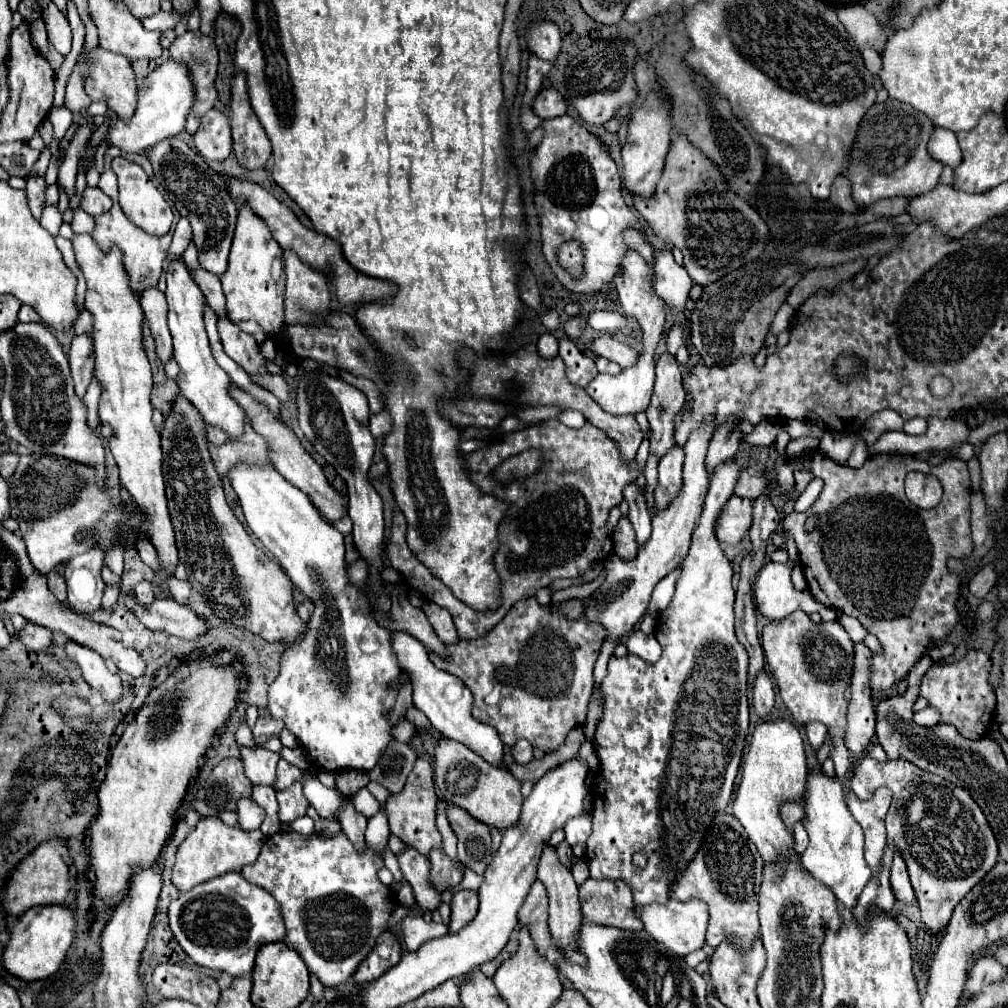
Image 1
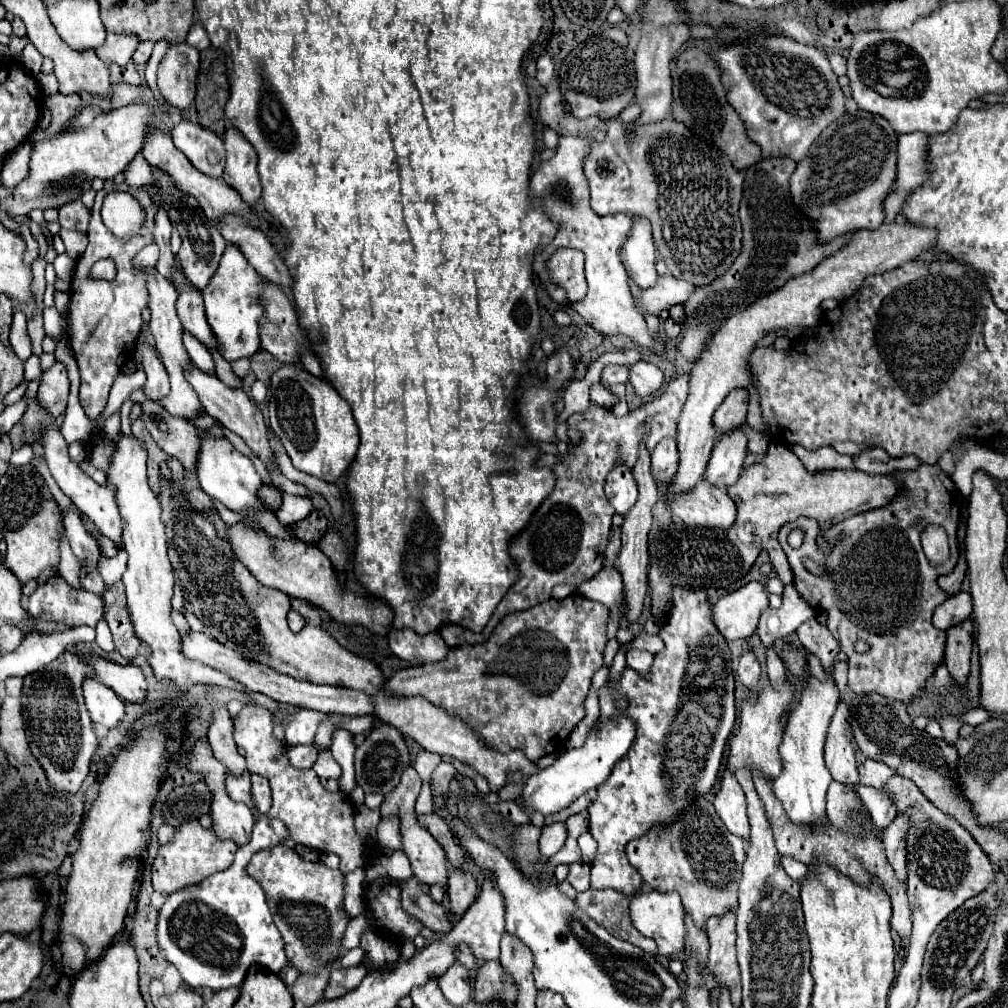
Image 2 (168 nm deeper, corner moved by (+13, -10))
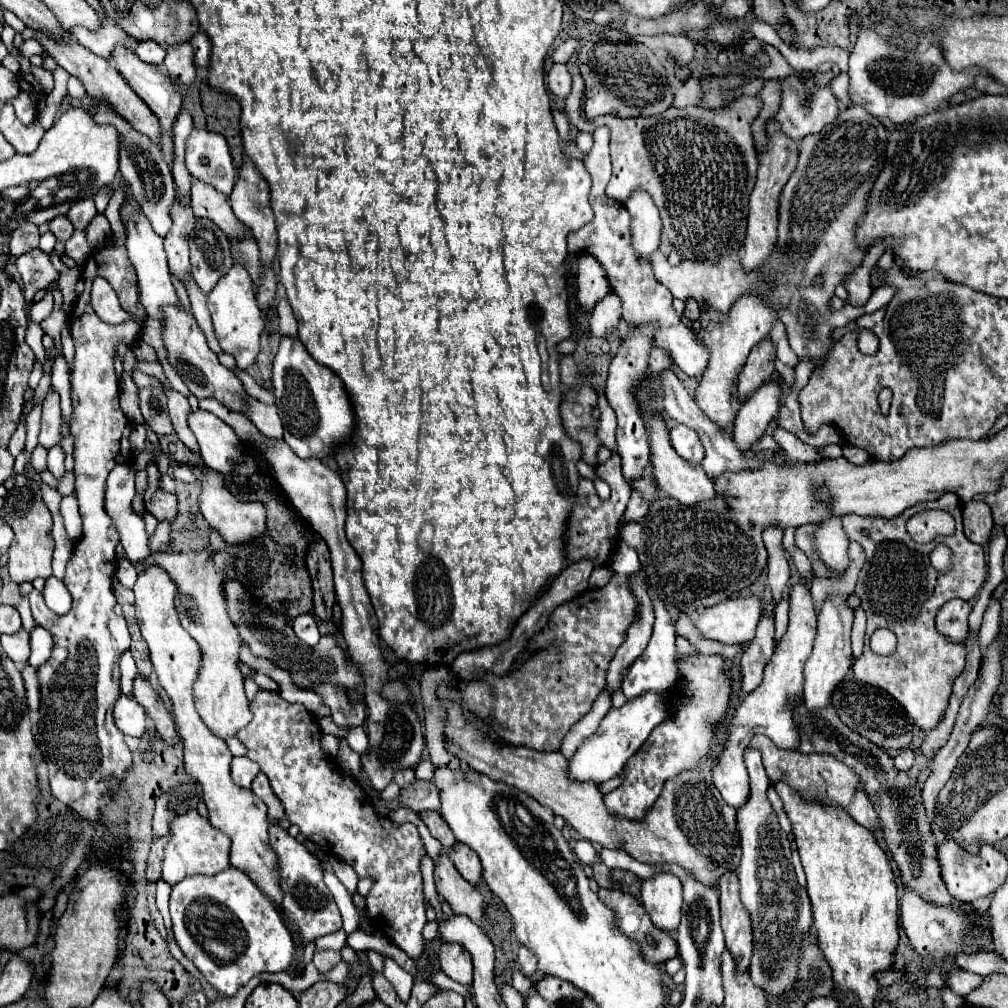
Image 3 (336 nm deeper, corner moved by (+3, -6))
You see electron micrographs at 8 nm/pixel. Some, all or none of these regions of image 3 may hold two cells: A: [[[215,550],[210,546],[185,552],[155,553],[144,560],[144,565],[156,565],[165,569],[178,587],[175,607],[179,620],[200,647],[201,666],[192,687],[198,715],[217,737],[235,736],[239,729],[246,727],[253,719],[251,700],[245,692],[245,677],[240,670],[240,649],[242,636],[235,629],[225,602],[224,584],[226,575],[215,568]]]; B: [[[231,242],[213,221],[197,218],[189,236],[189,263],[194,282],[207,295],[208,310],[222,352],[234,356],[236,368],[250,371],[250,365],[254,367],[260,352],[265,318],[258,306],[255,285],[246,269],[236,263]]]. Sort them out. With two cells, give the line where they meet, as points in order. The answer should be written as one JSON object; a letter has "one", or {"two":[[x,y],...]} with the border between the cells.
{"A":"one","B":{"two":[[235,262],[217,281],[208,295]]}}

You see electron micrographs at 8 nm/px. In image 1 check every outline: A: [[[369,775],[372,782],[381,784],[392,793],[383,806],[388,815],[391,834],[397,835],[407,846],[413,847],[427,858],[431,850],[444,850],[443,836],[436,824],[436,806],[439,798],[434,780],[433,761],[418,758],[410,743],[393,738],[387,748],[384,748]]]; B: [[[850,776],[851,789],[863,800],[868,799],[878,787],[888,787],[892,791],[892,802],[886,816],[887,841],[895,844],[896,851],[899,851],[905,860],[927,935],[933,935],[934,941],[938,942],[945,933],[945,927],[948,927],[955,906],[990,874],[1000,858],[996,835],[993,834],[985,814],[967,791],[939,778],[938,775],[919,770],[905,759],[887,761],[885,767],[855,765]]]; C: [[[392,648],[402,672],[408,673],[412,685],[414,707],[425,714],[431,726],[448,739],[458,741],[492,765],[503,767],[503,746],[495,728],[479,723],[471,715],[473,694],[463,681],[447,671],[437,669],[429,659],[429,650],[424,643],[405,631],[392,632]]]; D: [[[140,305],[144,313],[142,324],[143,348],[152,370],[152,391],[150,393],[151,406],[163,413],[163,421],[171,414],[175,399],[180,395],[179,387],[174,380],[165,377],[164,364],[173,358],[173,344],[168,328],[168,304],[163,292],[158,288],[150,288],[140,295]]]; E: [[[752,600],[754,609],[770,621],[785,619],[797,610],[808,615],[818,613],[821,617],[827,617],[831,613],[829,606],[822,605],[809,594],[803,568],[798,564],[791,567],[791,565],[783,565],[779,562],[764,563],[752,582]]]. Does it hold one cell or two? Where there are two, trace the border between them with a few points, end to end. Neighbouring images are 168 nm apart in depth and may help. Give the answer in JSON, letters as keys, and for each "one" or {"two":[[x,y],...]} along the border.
{"A":{"two":[[417,757],[400,791],[392,794]]},"B":"one","C":"one","D":{"two":[[144,320],[147,322],[150,335],[154,341],[154,353],[164,363]]},"E":{"two":[[792,567],[791,583],[799,590],[808,590]]}}

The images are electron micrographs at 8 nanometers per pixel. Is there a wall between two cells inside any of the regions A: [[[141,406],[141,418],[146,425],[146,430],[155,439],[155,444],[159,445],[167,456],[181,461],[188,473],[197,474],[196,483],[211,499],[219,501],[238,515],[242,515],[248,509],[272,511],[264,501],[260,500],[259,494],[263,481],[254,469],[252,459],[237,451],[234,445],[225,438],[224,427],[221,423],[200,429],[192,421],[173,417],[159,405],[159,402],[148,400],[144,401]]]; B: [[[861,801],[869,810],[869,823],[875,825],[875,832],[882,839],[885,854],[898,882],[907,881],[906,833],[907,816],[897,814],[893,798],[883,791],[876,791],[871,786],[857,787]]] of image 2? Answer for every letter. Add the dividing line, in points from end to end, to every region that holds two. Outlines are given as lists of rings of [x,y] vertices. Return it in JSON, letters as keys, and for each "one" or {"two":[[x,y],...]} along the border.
{"A":{"two":[[224,438],[208,434],[202,437],[201,447],[198,450],[196,460],[197,473]]},"B":{"two":[[897,814],[881,834],[881,838]]}}

